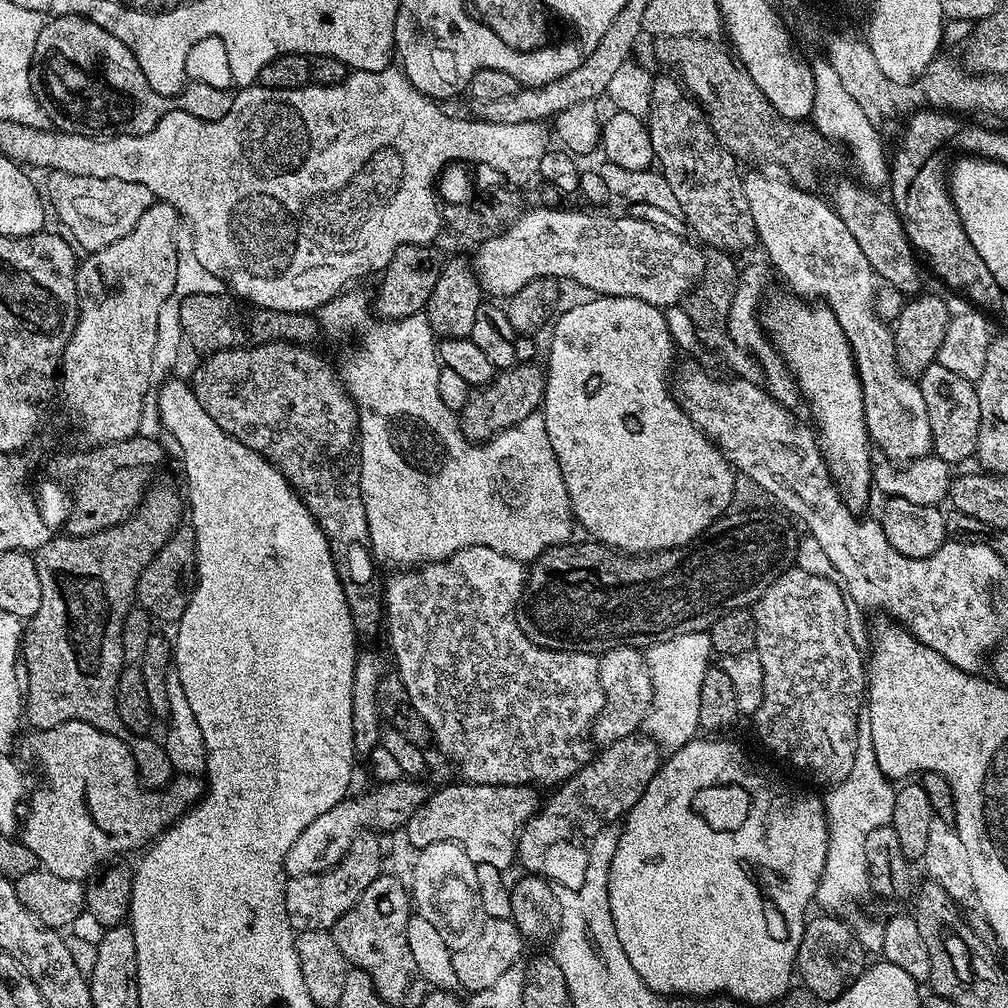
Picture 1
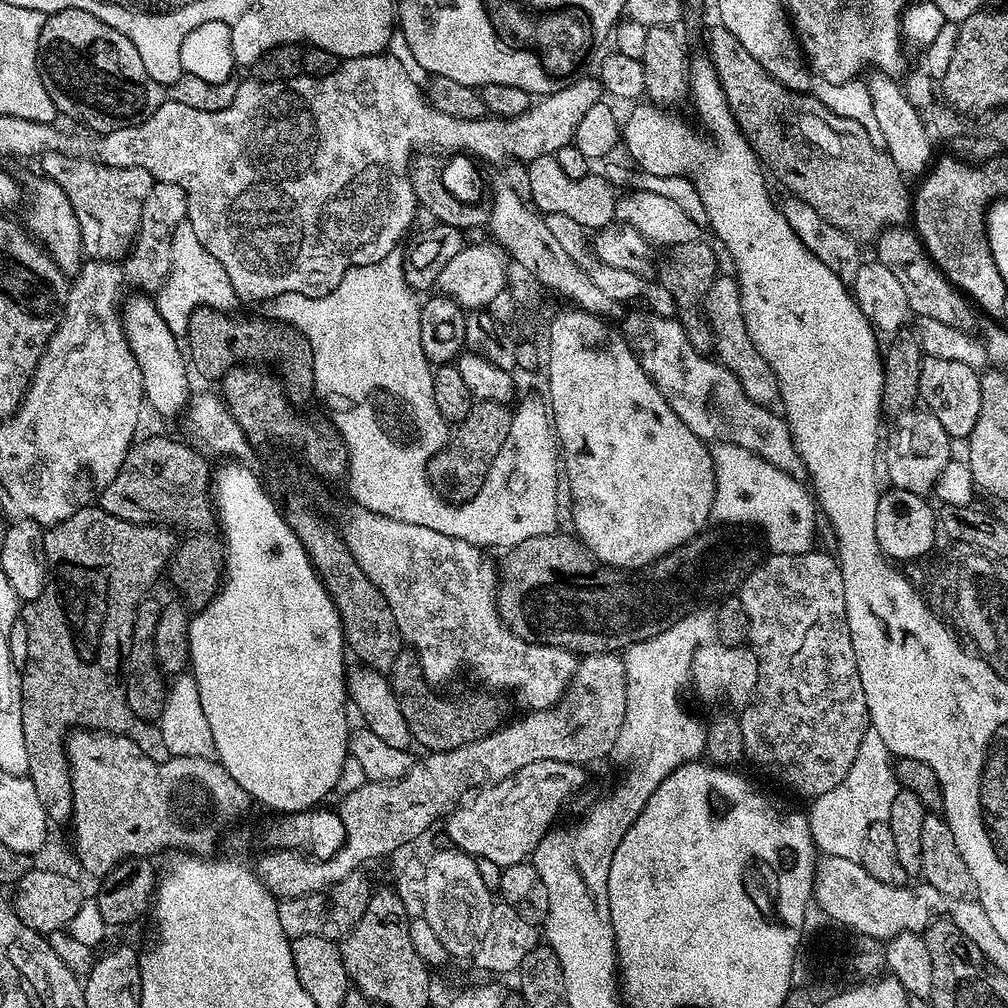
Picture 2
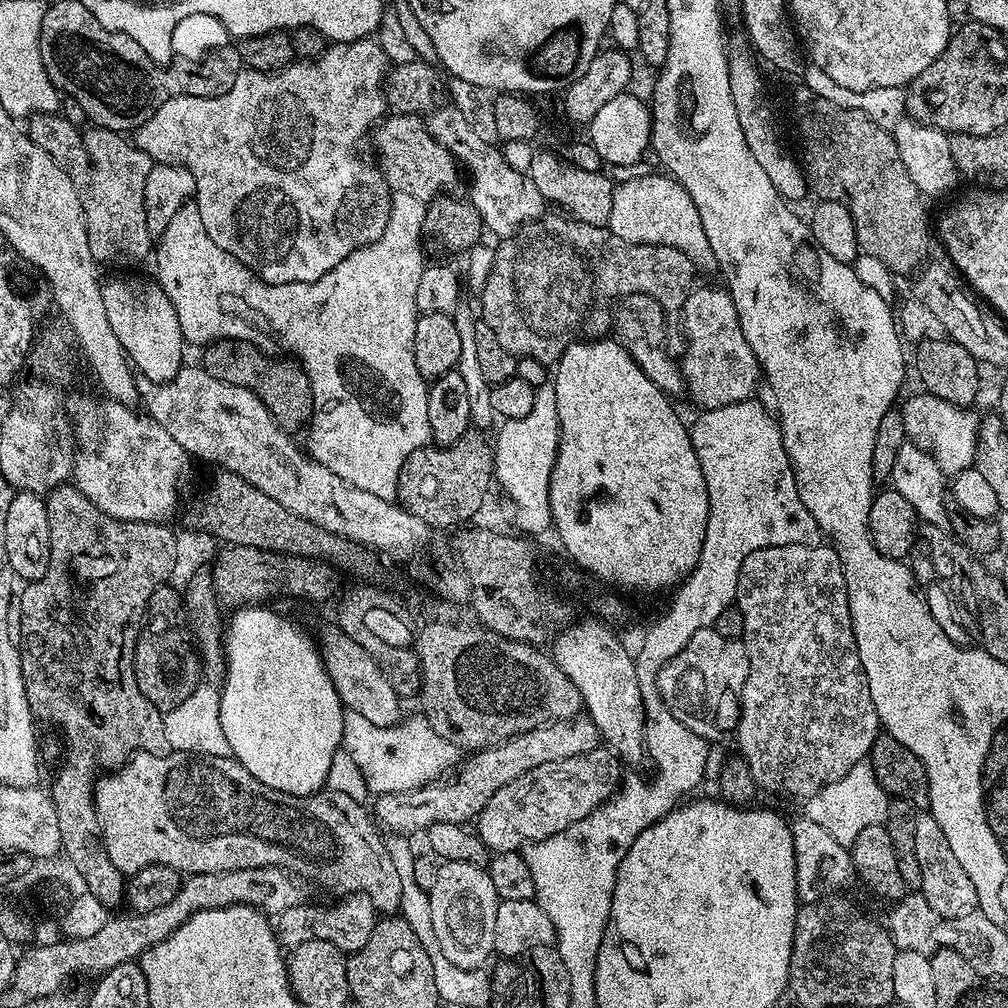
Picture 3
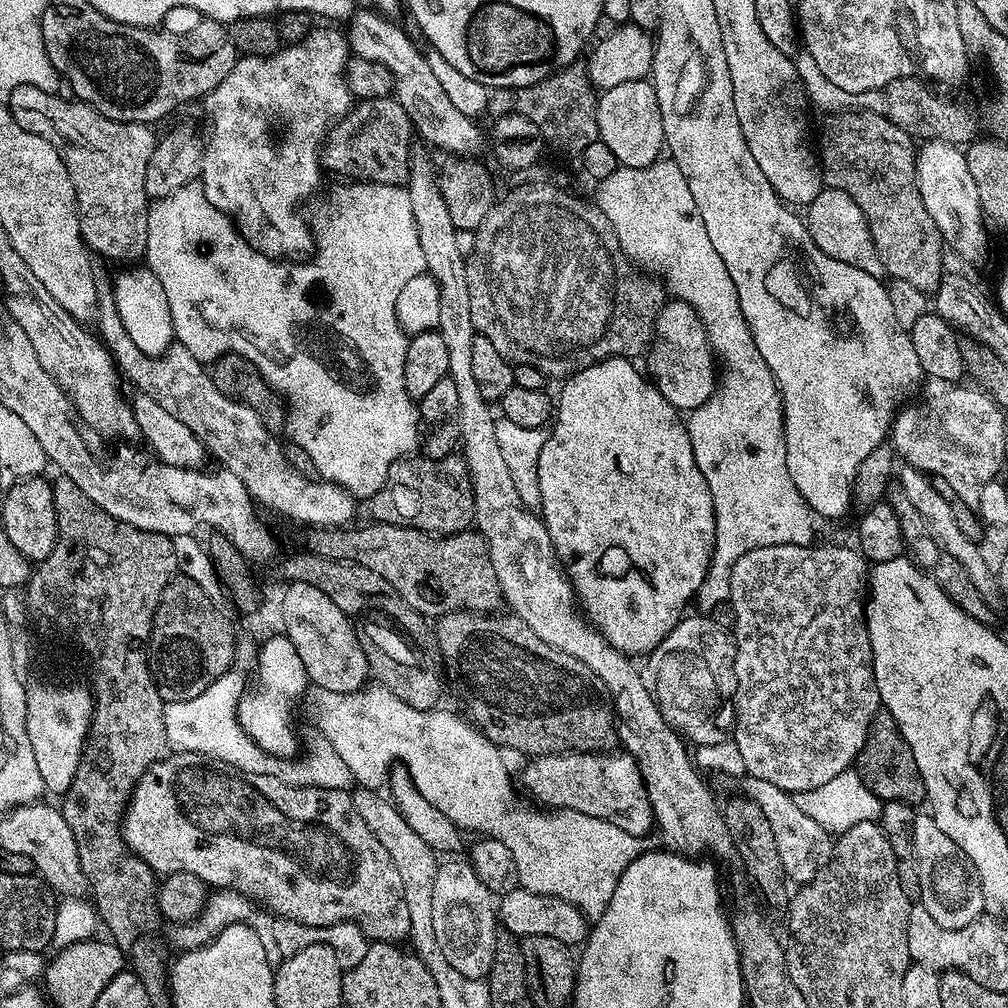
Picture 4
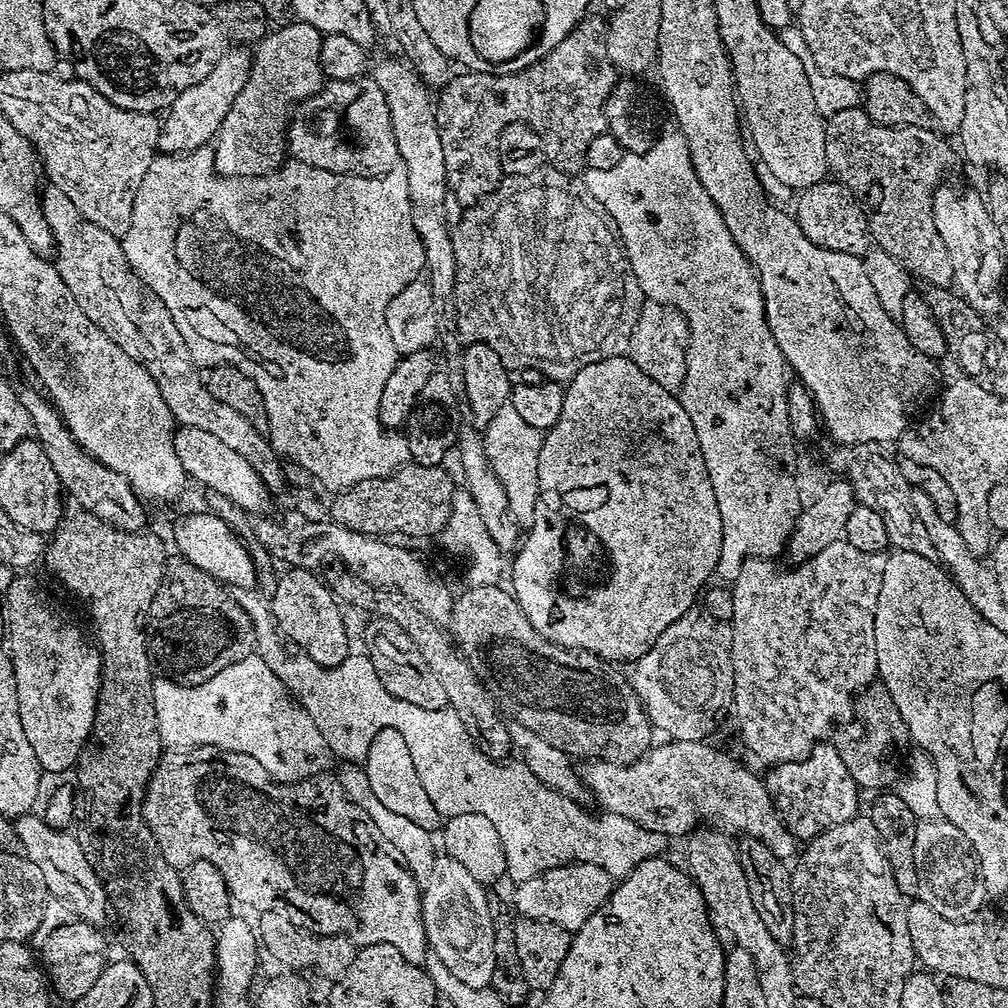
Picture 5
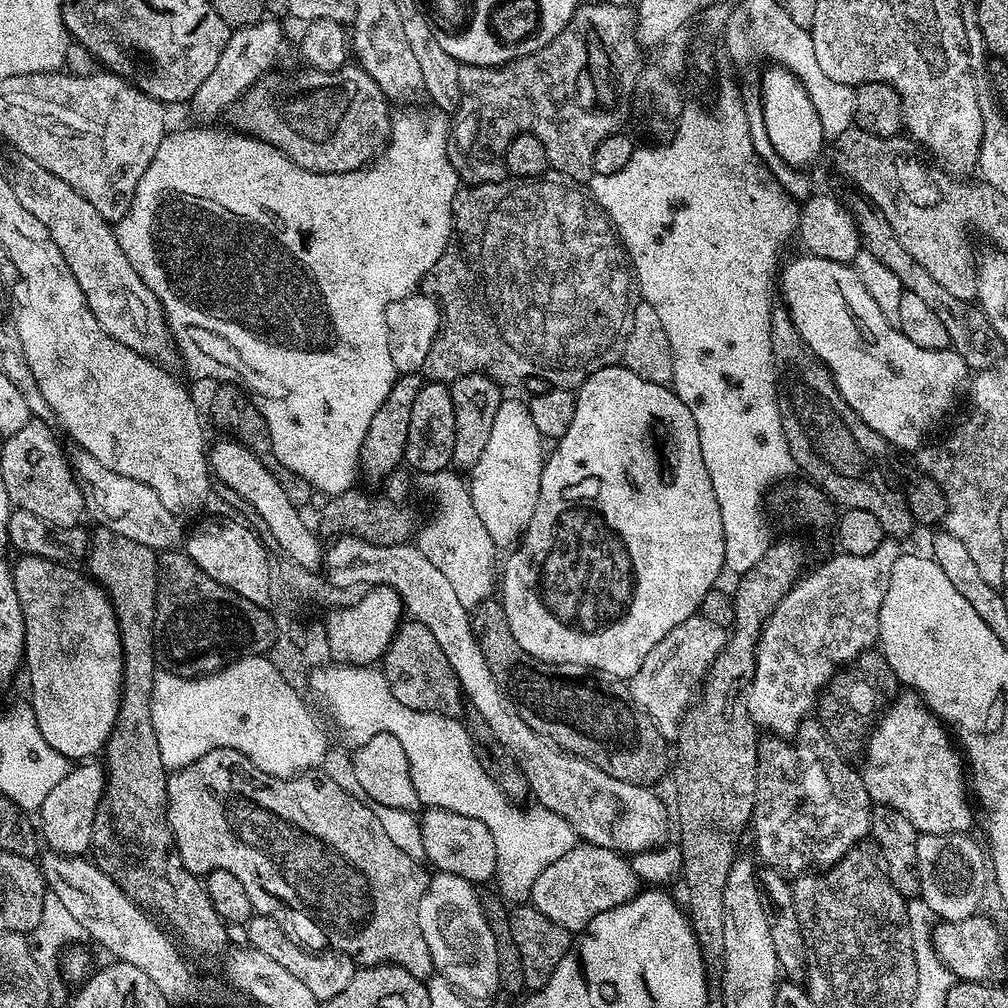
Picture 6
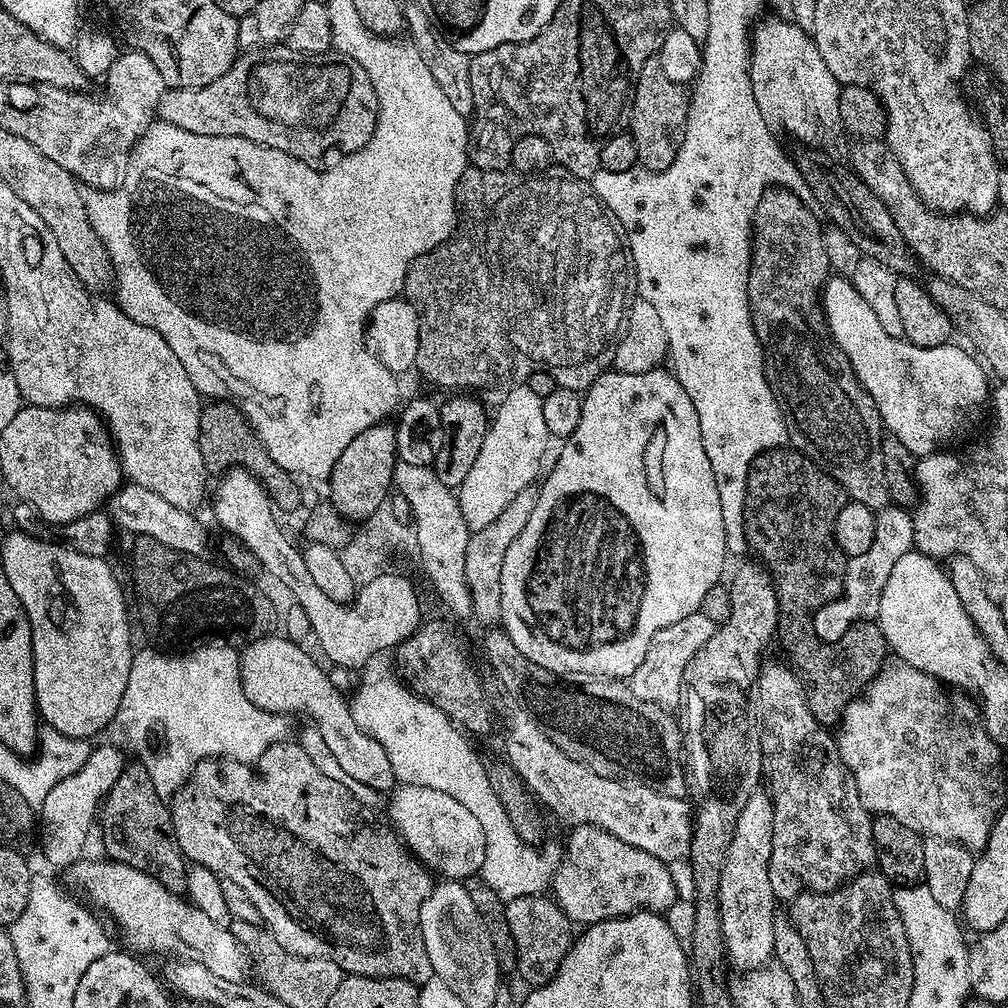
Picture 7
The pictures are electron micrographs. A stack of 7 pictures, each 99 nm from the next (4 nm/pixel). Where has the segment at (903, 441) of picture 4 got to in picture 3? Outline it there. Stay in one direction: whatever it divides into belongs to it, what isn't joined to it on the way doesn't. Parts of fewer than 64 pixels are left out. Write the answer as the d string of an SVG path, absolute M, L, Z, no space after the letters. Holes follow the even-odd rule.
M931 394L912 396L904 405L899 405L902 426L906 426L906 437L919 448L927 448L928 453L938 462L945 474L955 474L973 467L976 459L976 439L980 433L978 416L967 407L951 404Z

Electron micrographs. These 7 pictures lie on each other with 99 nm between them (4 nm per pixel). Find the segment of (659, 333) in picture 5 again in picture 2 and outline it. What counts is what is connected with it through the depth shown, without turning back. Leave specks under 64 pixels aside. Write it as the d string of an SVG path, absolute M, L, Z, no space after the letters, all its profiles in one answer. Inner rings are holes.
M717 275L710 286L709 292L704 296L703 311L708 312L706 317L714 337L714 352L724 367L729 368L740 380L744 393L756 404L771 405L780 395L780 388L776 385L774 370L754 350L754 342L750 342L750 334L746 334L746 322L742 318L742 306L740 305L740 287L736 284L735 275Z

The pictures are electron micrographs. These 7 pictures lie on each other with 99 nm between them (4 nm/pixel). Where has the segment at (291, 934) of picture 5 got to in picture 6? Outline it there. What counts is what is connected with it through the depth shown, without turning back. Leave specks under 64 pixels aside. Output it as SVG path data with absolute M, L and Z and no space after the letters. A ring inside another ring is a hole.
M256 914L248 921L246 927L249 945L262 950L262 954L270 954L270 958L282 962L282 966L286 966L286 970L290 970L290 974L294 974L294 978L303 982L310 989L310 994L314 994L314 998L321 1002L330 1001L342 994L342 989L350 982L350 978L354 978L358 967L355 960L341 952L309 952L308 949L301 948L280 929L280 924L274 922L274 918Z

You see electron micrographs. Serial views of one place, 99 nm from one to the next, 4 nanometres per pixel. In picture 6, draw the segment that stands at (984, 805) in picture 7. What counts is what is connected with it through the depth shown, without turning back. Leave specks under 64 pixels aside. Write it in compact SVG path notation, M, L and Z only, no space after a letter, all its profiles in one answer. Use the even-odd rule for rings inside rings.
M908 690L903 694L897 695L896 699L891 701L891 703L883 709L882 715L875 721L874 727L871 731L869 731L866 737L866 743L862 749L862 757L863 756L864 768L862 767L862 775L866 790L869 792L869 798L873 805L885 804L894 810L898 810L902 814L906 814L906 818L910 818L910 822L914 825L914 827L916 827L916 830L919 833L929 832L930 834L958 834L959 832L963 832L968 834L973 831L973 805L971 803L968 805L967 802L964 801L964 792L966 796L966 761L962 755L961 749L954 743L953 737L950 735L948 729L940 723L937 717L933 716L932 713L924 707L924 701L916 695L915 691Z

